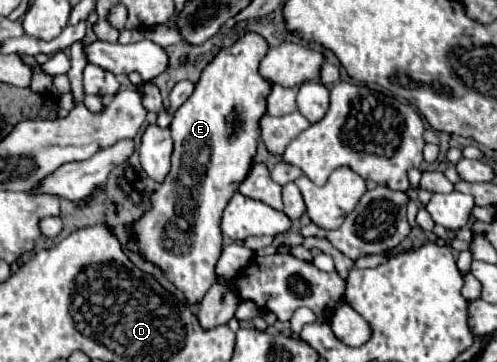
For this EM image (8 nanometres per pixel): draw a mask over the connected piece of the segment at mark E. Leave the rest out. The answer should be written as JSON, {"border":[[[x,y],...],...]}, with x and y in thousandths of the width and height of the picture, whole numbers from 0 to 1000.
{"border":[[[497,91],[465,130],[445,135],[437,157],[408,191],[404,218],[392,235],[392,257],[352,307],[340,345],[344,378],[352,390],[352,412],[344,428],[344,472],[304,539],[304,588],[292,588],[272,616],[276,660],[264,671],[264,688],[280,688],[300,721],[324,738],[332,765],[372,809],[380,837],[404,831],[421,793],[437,776],[433,727],[449,682],[449,649],[441,633],[445,588],[485,511],[489,489],[497,489],[509,450],[509,428],[517,417],[521,323],[533,312],[533,268],[537,246],[545,240],[541,224],[521,213],[517,191],[537,135],[541,124],[525,97]]]}

